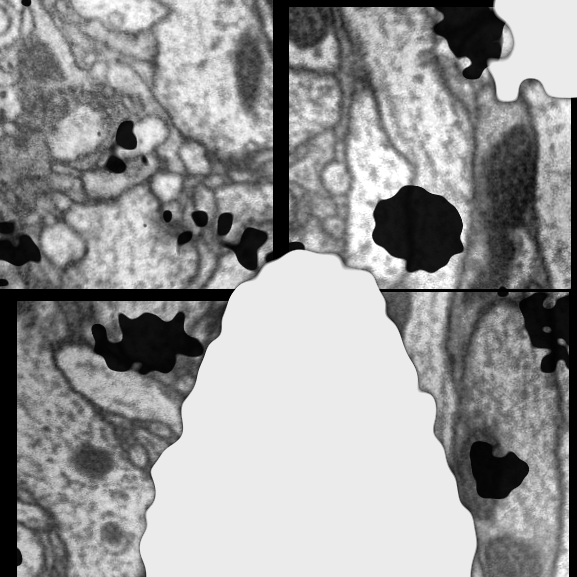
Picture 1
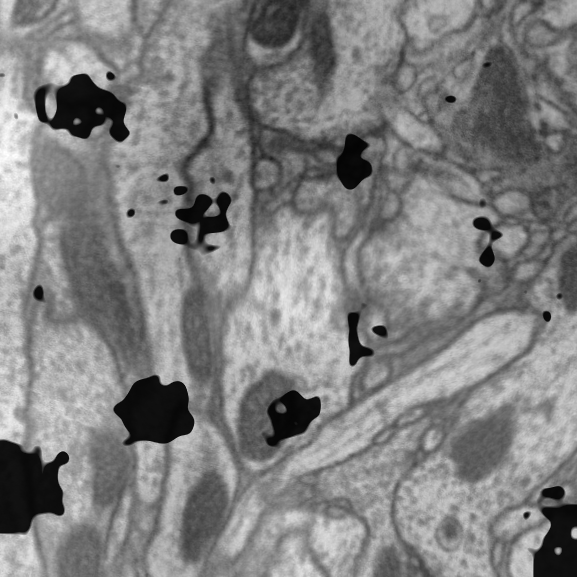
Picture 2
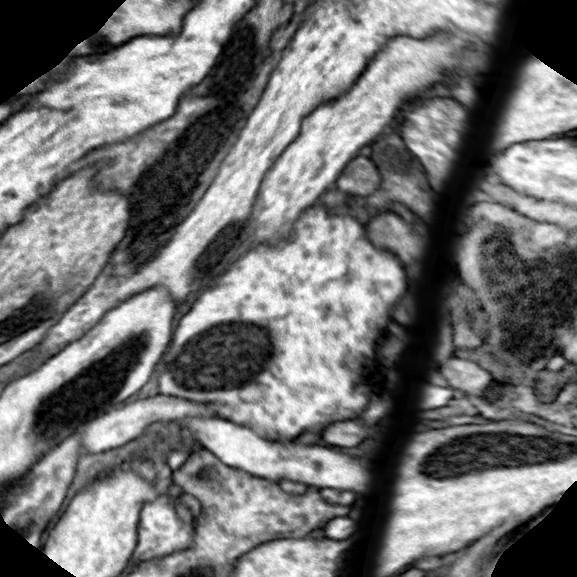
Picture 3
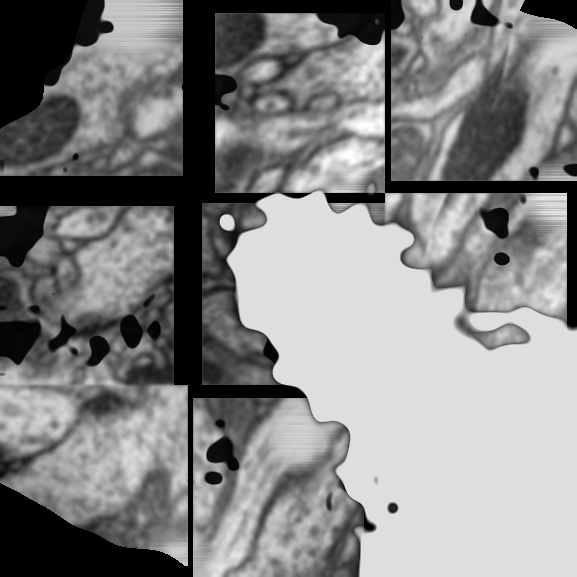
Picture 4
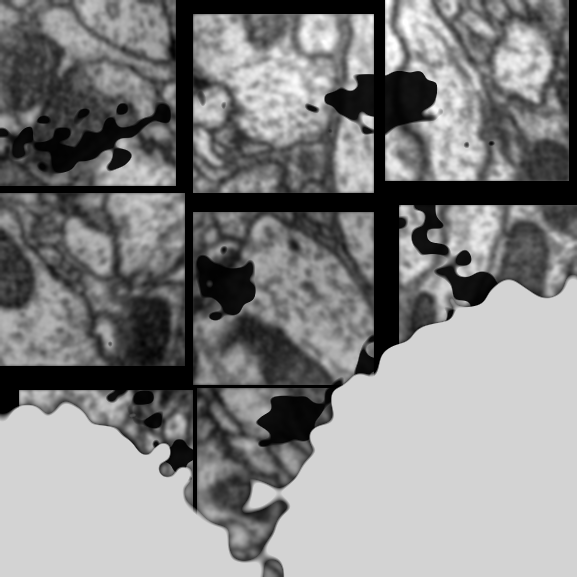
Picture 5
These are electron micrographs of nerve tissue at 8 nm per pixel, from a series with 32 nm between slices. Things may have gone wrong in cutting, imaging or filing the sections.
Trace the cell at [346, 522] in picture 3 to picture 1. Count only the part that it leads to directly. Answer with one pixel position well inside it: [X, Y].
[136, 454]

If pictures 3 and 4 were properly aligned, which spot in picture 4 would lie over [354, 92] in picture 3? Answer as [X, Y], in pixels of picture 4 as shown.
[270, 486]

